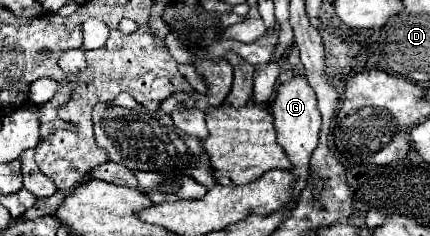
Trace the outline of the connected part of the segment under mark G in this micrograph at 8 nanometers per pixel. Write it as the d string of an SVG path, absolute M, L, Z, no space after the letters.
M293 76L291 80L281 82L281 86L277 88L275 104L273 104L273 118L275 118L277 142L283 146L285 154L289 156L291 164L295 166L291 170L297 176L293 190L295 190L295 194L301 194L301 190L307 186L309 160L311 160L313 150L319 144L319 130L321 130L321 114L317 110L317 96L305 76Z

